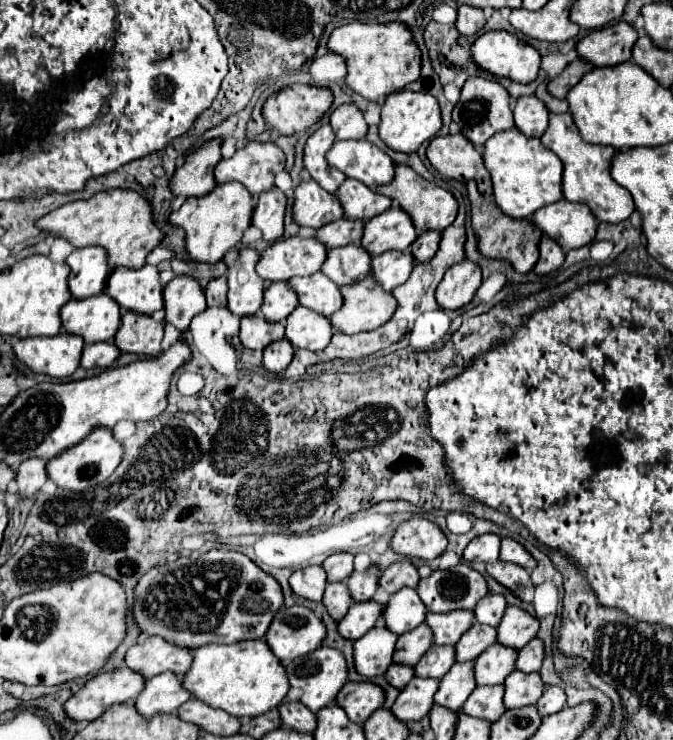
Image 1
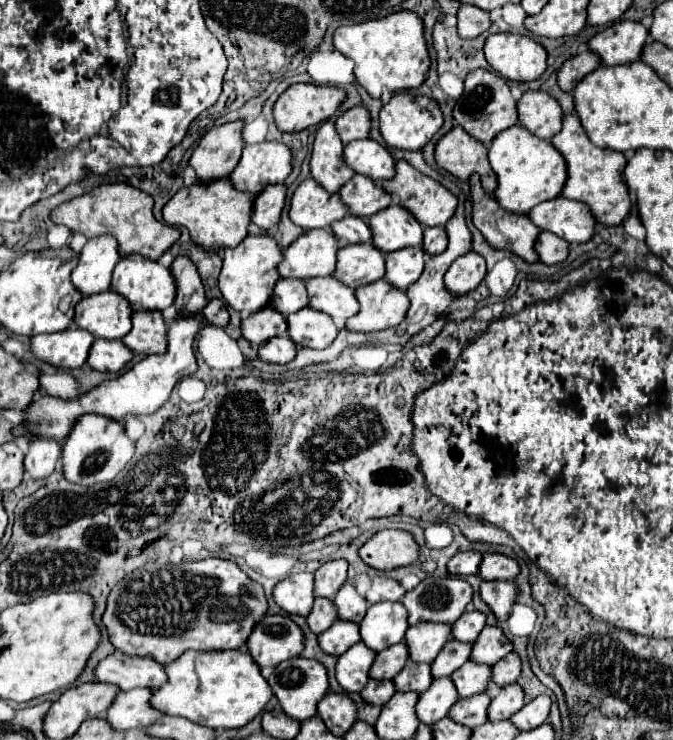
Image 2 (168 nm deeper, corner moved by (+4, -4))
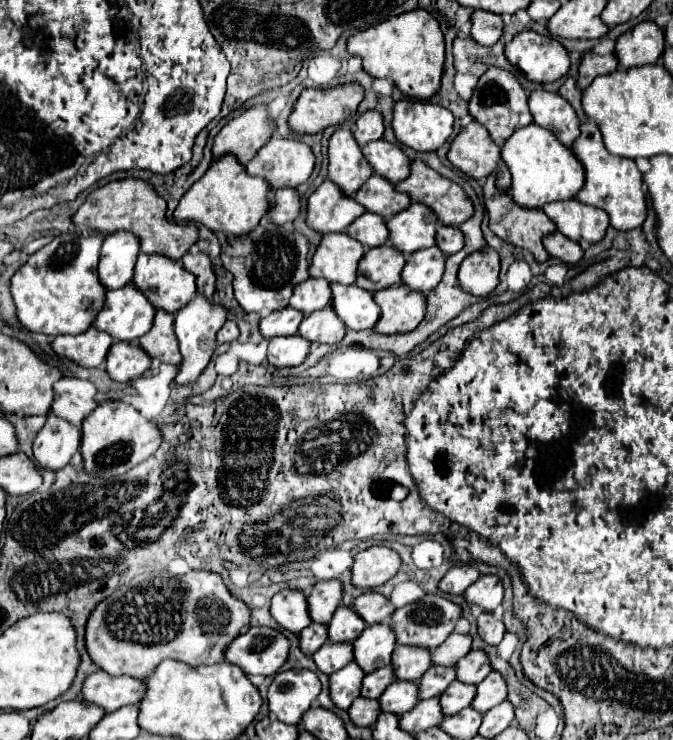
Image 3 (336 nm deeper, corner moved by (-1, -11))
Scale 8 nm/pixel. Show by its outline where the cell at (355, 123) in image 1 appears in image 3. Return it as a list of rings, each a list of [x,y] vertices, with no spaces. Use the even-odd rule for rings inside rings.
[[[368,110],[358,118],[354,138],[360,146],[364,146],[372,140],[380,140],[382,134],[384,134],[384,118],[378,110]]]

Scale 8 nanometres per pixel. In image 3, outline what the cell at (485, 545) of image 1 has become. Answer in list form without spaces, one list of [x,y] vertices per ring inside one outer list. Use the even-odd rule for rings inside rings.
[[[452,566],[440,580],[438,588],[444,594],[462,594],[478,576],[480,572],[474,566]]]

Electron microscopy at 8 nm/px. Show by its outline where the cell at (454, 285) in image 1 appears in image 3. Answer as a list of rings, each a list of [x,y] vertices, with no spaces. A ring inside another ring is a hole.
[[[486,246],[484,250],[470,254],[460,264],[458,280],[466,292],[472,292],[474,296],[488,296],[498,286],[498,274],[500,274],[500,256],[494,248]]]

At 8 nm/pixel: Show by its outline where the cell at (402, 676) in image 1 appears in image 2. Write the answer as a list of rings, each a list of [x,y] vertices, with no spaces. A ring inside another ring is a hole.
[[[369,679],[367,687],[361,691],[363,699],[373,705],[385,705],[395,693],[395,683],[391,679]]]

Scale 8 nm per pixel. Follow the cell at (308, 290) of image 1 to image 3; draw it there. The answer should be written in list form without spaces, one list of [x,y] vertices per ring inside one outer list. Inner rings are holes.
[[[332,284],[332,306],[340,320],[350,330],[370,330],[380,318],[380,306],[370,296],[372,292],[342,284]]]

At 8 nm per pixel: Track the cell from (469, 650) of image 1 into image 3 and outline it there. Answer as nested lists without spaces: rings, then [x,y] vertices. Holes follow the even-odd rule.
[[[430,666],[426,674],[420,678],[418,684],[418,700],[428,700],[434,696],[440,696],[444,688],[454,680],[454,668],[440,668],[440,666]]]

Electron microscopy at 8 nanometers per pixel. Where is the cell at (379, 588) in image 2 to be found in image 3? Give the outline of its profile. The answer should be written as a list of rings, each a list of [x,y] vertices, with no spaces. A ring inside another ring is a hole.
[[[368,590],[352,602],[352,610],[370,626],[370,624],[388,624],[394,606],[382,594]]]

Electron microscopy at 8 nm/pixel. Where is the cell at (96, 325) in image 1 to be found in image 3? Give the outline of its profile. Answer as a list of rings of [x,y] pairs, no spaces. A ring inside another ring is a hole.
[[[130,282],[124,288],[108,290],[106,304],[94,320],[94,328],[110,332],[114,340],[136,340],[144,336],[154,322],[156,308]]]

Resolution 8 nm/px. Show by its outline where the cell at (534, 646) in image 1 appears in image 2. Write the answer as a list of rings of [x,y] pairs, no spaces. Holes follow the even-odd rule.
[[[511,651],[507,657],[499,659],[497,665],[493,665],[493,683],[497,687],[515,683],[521,675],[521,659],[515,651]]]

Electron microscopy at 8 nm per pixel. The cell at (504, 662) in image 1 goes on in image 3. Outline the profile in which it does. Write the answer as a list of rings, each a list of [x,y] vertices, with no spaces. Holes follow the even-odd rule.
[[[454,680],[454,682],[440,694],[440,706],[442,706],[444,716],[454,716],[456,712],[460,712],[460,710],[464,710],[466,706],[470,706],[474,694],[476,694],[476,686],[460,684],[458,680]]]

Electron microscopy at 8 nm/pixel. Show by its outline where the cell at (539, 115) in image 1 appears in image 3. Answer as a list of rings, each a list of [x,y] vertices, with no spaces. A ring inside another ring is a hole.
[[[534,90],[530,94],[530,110],[534,122],[542,128],[552,130],[558,140],[566,146],[572,146],[580,136],[580,120],[566,98],[546,90]]]

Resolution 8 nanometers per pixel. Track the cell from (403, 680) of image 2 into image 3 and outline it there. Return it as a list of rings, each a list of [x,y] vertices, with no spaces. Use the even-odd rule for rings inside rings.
[[[392,682],[384,694],[378,698],[380,712],[390,712],[402,716],[416,704],[416,684],[414,682]]]

